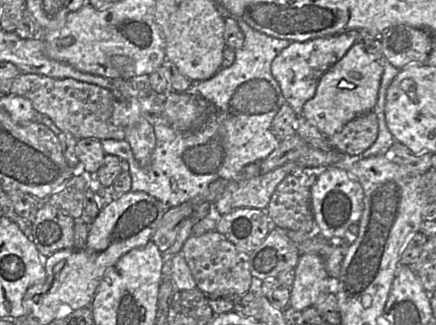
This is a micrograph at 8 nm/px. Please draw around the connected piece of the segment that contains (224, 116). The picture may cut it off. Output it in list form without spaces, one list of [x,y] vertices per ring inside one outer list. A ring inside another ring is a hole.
[[[241,18],[235,19],[244,34],[244,43],[242,47],[234,49],[234,63],[227,68],[221,68],[207,80],[190,80],[192,86],[190,86],[189,92],[196,93],[214,106],[214,113],[203,125],[192,131],[181,132],[174,130],[161,116],[153,116],[152,124],[156,146],[151,162],[146,167],[140,166],[126,140],[100,140],[105,154],[117,156],[128,162],[132,179],[131,191],[143,191],[169,208],[179,206],[199,196],[217,179],[234,179],[243,167],[251,163],[260,163],[278,148],[281,140],[272,131],[272,121],[286,100],[278,82],[271,73],[271,63],[293,41],[269,36],[253,29]]]

